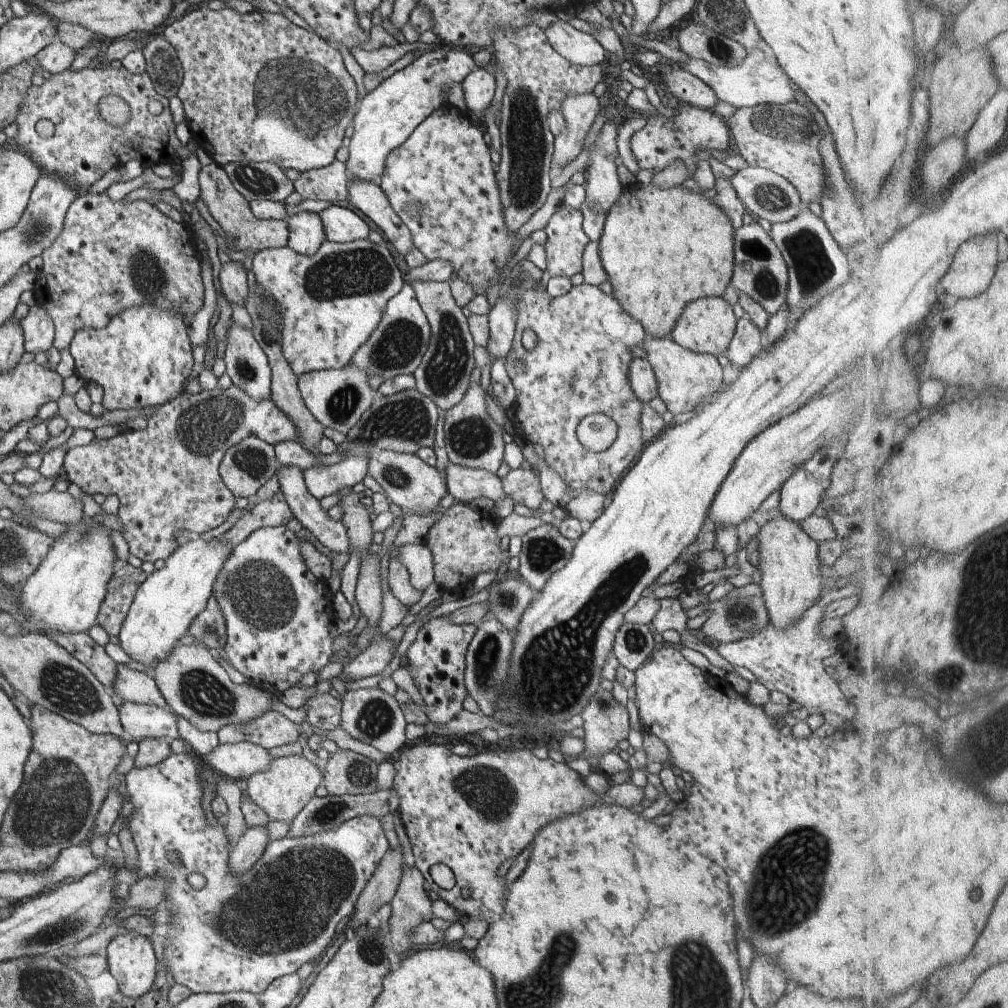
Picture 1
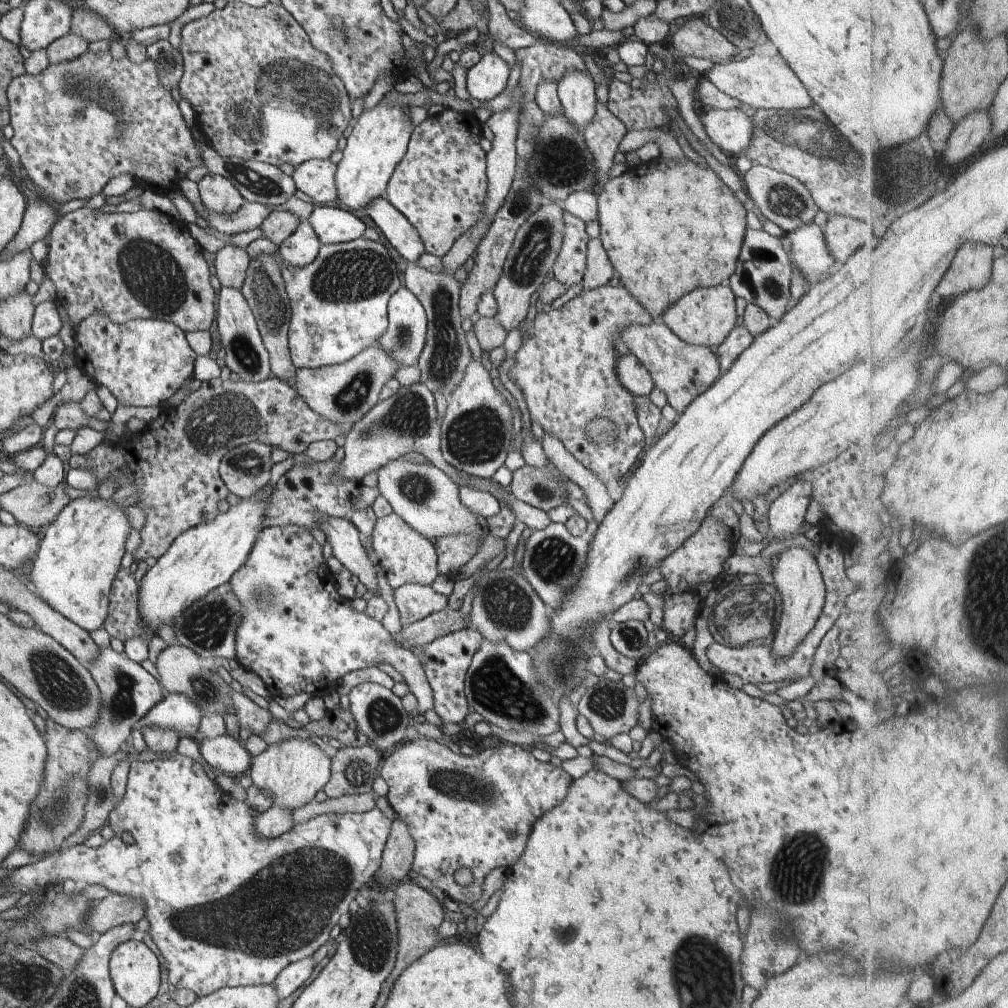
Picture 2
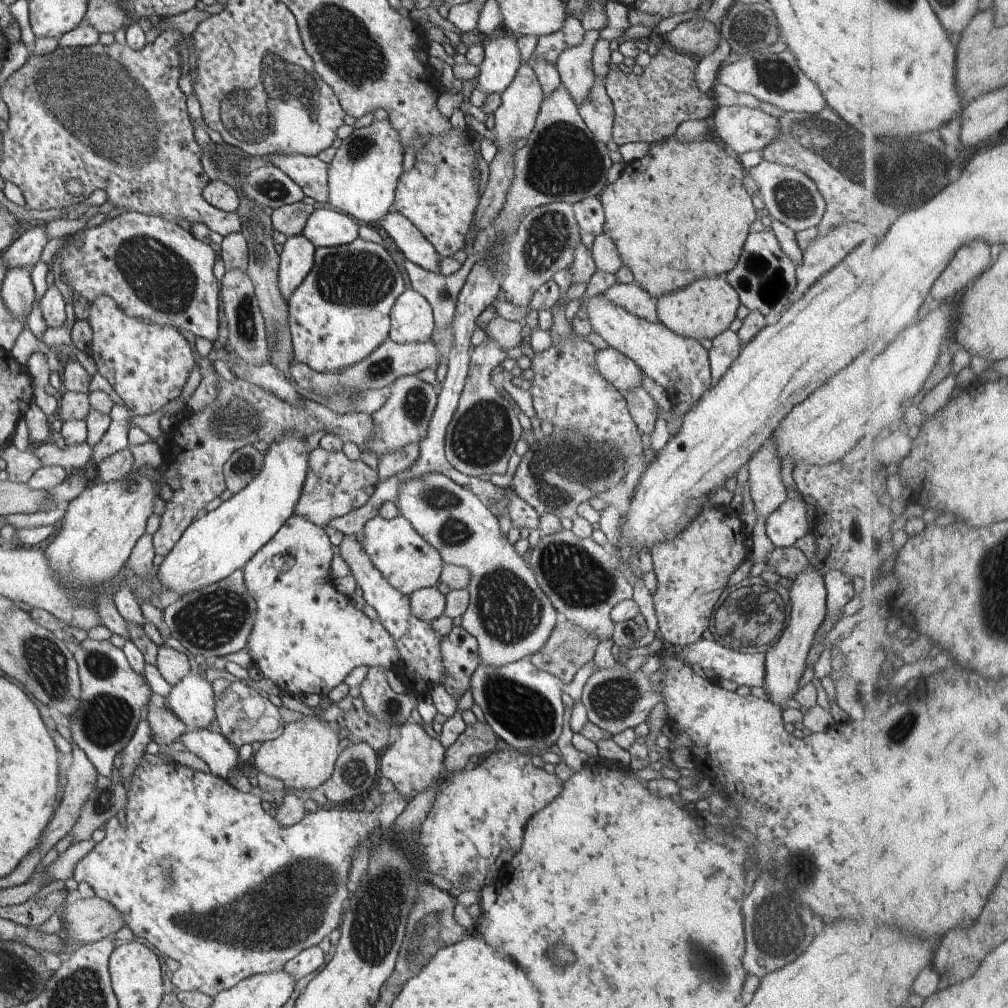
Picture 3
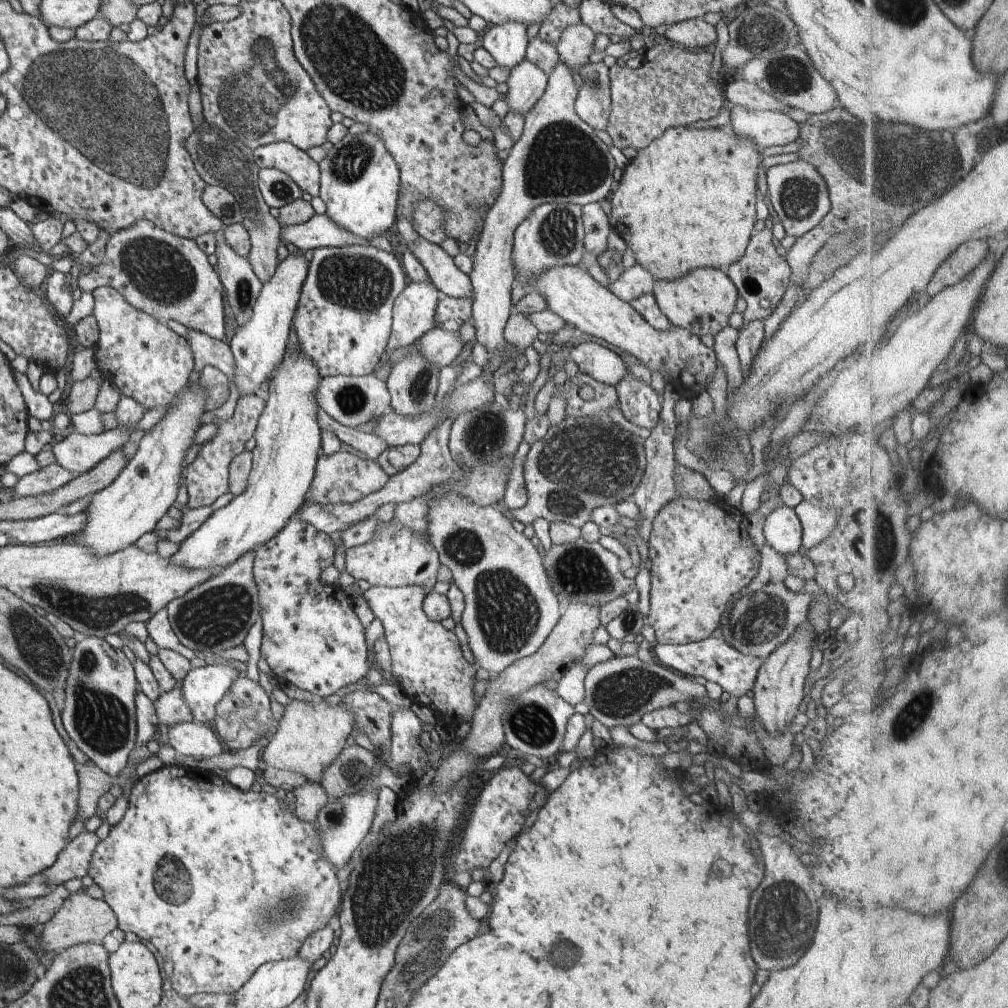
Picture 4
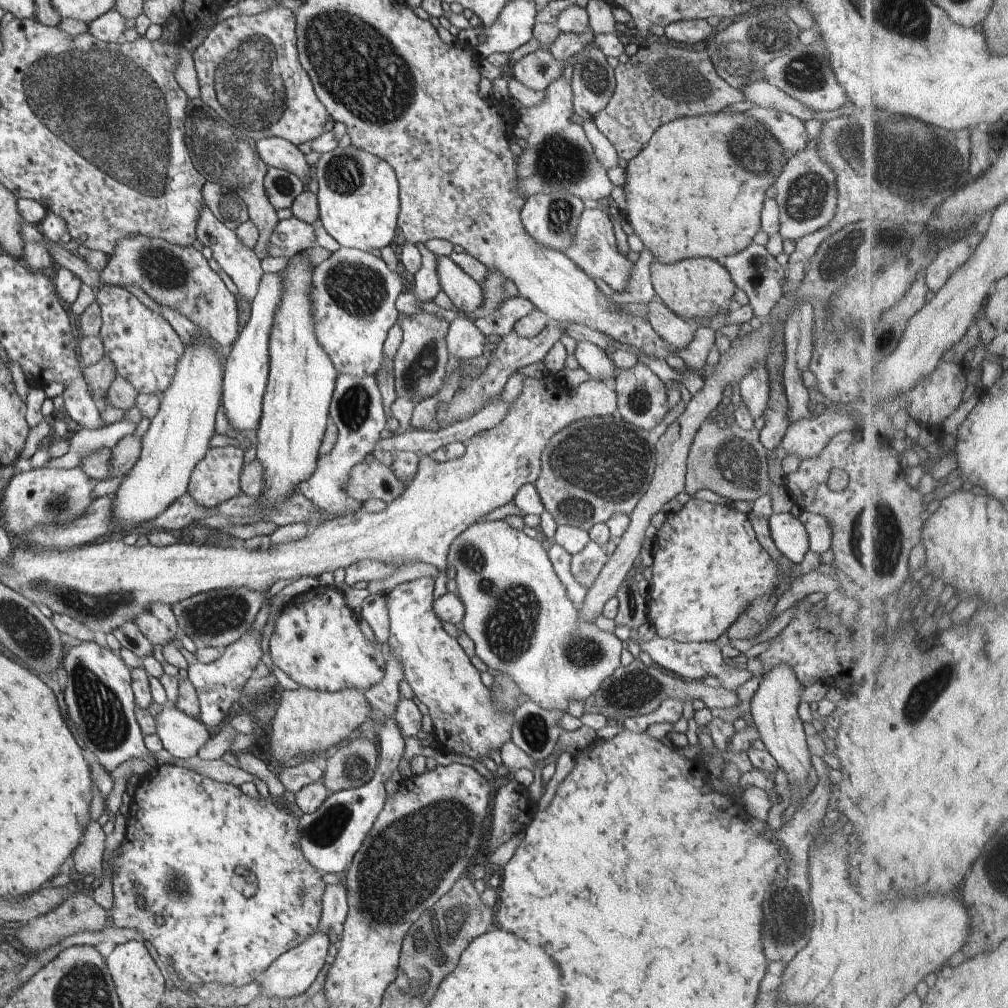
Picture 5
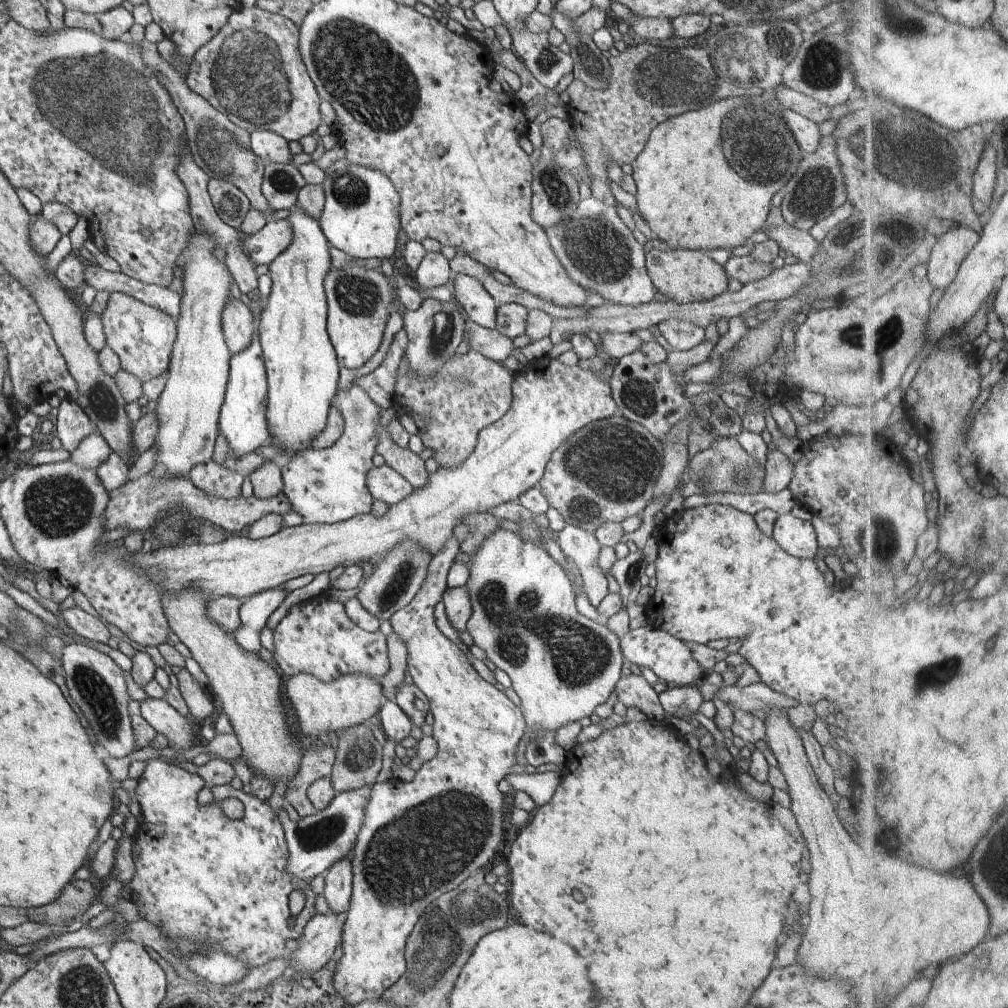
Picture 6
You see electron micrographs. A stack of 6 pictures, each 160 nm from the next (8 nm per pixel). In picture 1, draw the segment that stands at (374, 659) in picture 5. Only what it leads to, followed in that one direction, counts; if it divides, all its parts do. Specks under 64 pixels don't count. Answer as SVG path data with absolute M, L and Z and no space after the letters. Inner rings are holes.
M284 525L277 527L264 527L254 531L250 536L248 536L248 538L246 538L246 540L244 540L244 542L238 543L231 550L230 556L228 556L224 561L218 576L215 578L213 586L213 595L218 601L219 609L223 614L226 625L227 641L223 648L224 652L226 652L226 656L228 656L228 664L231 664L234 670L238 670L238 672L244 676L246 683L254 685L259 689L266 689L275 697L279 697L291 686L298 686L302 676L308 674L308 672L314 671L318 676L320 669L328 665L330 662L341 661L343 665L347 665L348 662L350 662L350 658L365 647L363 634L359 636L360 642L357 642L355 645L351 644L350 639L346 638L345 635L334 639L330 637L330 628L332 623L336 620L336 614L332 606L333 594L330 592L325 580L321 580L317 576L314 576L314 574L307 569L306 563L304 562L299 549L299 542L300 539L296 537L292 531L286 529Z

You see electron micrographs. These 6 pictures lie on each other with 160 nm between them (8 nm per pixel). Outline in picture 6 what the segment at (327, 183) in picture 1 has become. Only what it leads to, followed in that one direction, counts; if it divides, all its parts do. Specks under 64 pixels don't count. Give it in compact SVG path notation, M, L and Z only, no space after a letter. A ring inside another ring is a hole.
M256 129L250 132L251 149L265 162L290 164L293 155L288 149L288 143L283 136L275 132Z

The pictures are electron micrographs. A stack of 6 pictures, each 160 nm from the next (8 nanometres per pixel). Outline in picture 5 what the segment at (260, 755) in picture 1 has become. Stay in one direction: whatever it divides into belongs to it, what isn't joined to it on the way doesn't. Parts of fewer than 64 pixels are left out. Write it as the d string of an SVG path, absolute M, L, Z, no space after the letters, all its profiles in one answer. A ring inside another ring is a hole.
M169 705L155 716L155 728L163 748L180 760L196 757L213 734L199 719Z

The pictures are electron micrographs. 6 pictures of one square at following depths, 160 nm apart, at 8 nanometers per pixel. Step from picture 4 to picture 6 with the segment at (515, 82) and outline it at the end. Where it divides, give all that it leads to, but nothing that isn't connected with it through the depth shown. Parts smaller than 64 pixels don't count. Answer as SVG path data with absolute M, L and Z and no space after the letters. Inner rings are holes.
M526 29L508 30L512 51L542 86L553 89L566 74L573 72L572 57L550 44L547 32L536 34Z

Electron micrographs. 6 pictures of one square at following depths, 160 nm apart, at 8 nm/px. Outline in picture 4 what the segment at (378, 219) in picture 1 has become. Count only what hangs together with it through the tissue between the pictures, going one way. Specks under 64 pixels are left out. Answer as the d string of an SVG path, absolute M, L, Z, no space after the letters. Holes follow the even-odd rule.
M418 237L408 243L410 251L423 264L433 285L450 297L462 298L472 296L469 275L464 274L440 245Z

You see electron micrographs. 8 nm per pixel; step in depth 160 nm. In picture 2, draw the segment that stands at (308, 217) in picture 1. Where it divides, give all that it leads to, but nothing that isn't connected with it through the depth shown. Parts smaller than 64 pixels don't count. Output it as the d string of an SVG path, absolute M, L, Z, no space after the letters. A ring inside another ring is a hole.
M308 220L298 223L296 230L279 246L278 254L282 264L303 267L317 257L321 245Z

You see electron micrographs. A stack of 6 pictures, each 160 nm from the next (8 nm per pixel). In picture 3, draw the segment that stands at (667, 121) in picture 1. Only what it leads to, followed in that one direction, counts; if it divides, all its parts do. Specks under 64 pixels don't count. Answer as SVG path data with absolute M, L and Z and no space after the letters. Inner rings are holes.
M721 106L712 112L714 126L710 134L722 142L730 152L740 156L750 150L762 150L769 142L775 140L778 134L776 118L764 113L759 108L741 106Z

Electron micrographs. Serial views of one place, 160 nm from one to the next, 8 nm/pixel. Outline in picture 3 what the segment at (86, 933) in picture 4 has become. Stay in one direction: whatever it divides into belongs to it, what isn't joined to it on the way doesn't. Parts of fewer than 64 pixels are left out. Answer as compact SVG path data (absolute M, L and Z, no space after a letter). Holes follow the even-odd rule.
M98 895L78 899L61 908L60 914L66 924L63 936L84 942L84 945L102 940L125 925L123 914Z

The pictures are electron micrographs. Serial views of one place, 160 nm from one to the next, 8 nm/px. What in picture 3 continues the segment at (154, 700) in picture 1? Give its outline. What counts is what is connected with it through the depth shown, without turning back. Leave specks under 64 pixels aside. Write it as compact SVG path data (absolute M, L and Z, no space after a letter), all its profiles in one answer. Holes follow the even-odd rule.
M88 637L80 643L74 658L81 680L81 702L70 718L71 736L102 776L118 779L114 760L135 733L144 715L142 710L147 708L154 693L144 676L130 666L124 651L110 641Z

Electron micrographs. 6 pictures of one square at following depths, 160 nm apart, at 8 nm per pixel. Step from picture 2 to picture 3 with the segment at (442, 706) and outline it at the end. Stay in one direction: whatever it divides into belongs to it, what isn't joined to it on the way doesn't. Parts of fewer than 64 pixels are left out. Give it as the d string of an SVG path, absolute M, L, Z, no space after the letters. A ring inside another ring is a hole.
M454 626L439 645L446 676L443 686L450 696L460 700L468 690L472 673L481 664L477 640L464 627Z

